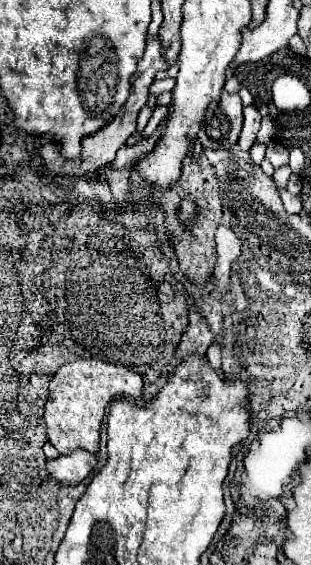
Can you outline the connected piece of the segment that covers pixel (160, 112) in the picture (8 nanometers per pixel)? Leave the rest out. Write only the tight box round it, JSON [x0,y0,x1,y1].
[143,107,168,138]

